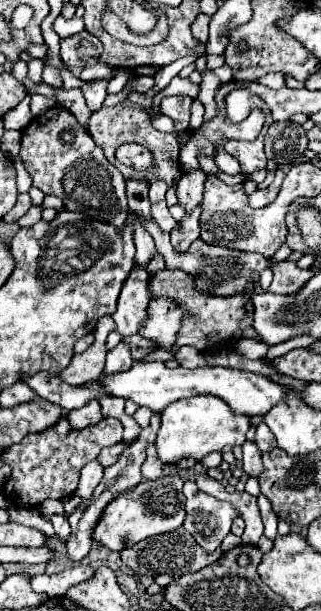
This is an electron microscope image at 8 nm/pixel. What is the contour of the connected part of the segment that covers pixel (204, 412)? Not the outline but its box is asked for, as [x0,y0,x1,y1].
[156,396,250,464]

